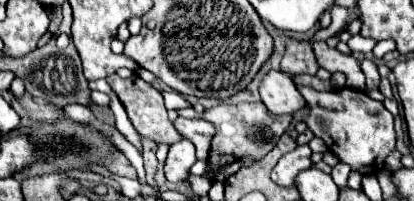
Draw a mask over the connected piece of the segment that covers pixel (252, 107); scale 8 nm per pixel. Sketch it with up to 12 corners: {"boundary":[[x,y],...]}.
{"boundary":[[239,102],[179,116],[215,126],[209,160],[261,160],[289,128],[263,102]]}

